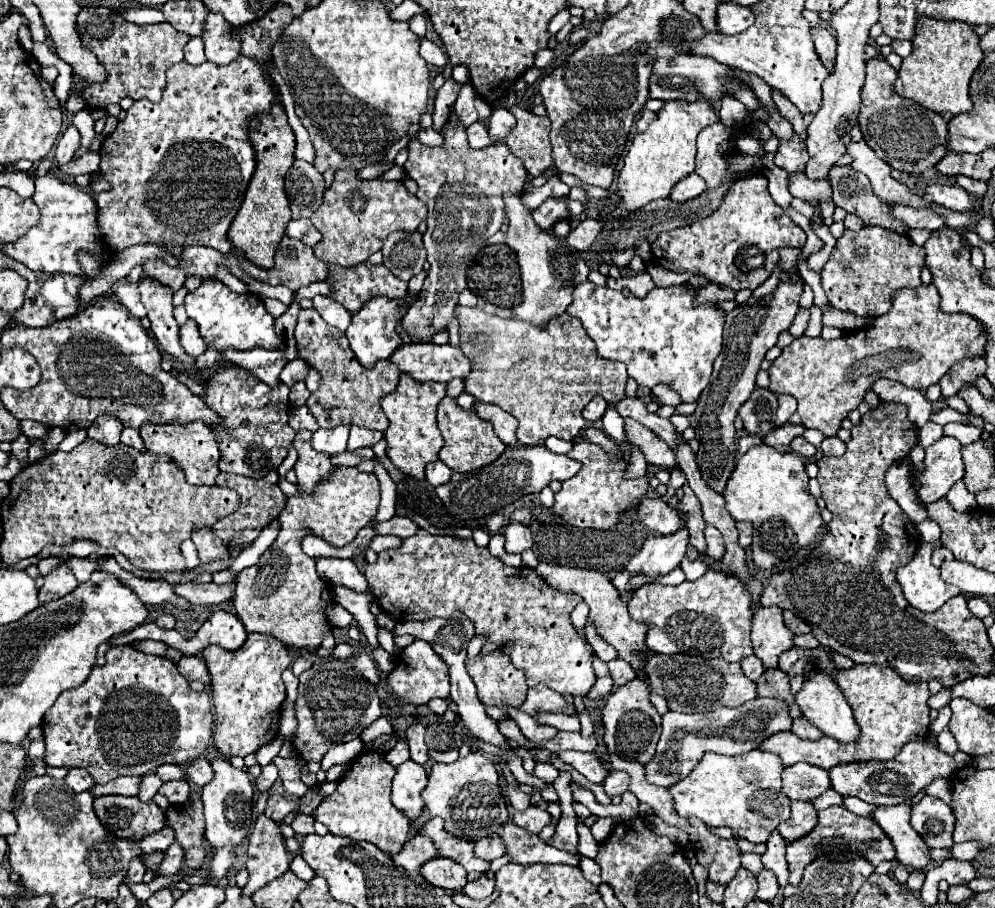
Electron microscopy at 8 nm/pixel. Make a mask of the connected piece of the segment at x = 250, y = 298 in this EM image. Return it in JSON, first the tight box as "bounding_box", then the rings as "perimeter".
{"bounding_box":[185,280,281,370],"perimeter":[[[205,280],[195,292],[185,298],[185,310],[191,320],[197,322],[201,338],[207,342],[207,350],[197,356],[197,368],[205,370],[215,364],[215,368],[227,364],[225,350],[277,350],[281,340],[273,330],[273,316],[265,310],[263,300],[257,294],[235,294],[219,280]]]}

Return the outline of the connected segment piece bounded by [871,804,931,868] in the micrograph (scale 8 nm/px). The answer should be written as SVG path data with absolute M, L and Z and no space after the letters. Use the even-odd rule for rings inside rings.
M909 804L877 806L873 810L871 818L877 820L877 824L891 838L891 842L897 850L897 860L901 864L911 864L915 868L923 868L925 864L931 862L929 846L909 824L911 822L911 806Z

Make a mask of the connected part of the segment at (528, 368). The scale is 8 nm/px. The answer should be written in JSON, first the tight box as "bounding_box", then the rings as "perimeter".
{"bounding_box":[455,304,625,446],"perimeter":[[[461,304],[455,306],[455,314],[461,326],[461,350],[473,362],[469,376],[465,378],[465,392],[473,394],[477,400],[499,404],[505,408],[505,412],[515,416],[519,422],[517,442],[523,446],[541,444],[547,436],[575,440],[581,434],[581,428],[587,426],[587,422],[581,418],[585,404],[589,404],[595,396],[603,396],[609,406],[615,406],[621,402],[621,398],[625,398],[625,364],[597,356],[595,344],[585,332],[581,320],[569,314],[549,320],[545,328],[537,328],[519,320],[503,320],[499,316],[485,314],[481,308],[469,308]]]}

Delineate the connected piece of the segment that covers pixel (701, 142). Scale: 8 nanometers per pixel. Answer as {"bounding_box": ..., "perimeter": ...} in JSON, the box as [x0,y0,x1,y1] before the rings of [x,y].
{"bounding_box":[695,122,731,188],"perimeter":[[[715,122],[703,128],[697,136],[697,154],[695,172],[707,182],[707,188],[719,188],[725,178],[727,162],[719,152],[719,144],[731,136],[731,128],[725,128],[721,122]]]}

